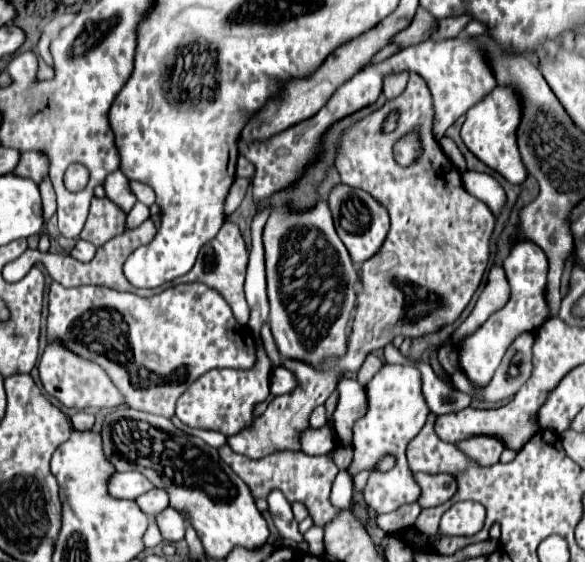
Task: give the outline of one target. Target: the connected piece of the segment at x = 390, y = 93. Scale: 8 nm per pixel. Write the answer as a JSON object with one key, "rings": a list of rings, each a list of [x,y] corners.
{"rings":[[[397,71],[397,73],[389,73],[385,79],[383,79],[383,93],[387,99],[393,99],[397,95],[403,93],[405,85],[407,85],[407,79],[409,79],[409,73],[407,71]]]}

